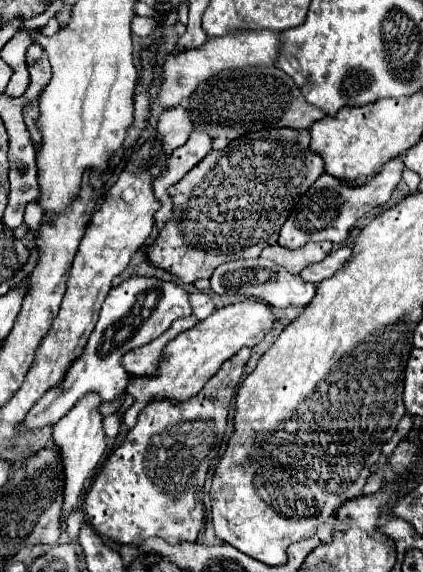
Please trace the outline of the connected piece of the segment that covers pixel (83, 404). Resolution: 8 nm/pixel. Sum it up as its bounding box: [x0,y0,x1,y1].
[53,394,105,518]

